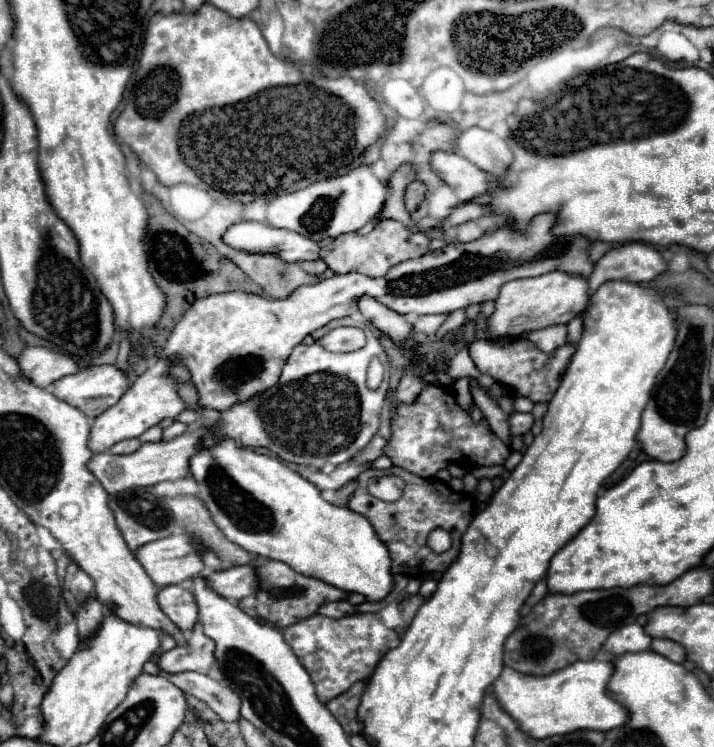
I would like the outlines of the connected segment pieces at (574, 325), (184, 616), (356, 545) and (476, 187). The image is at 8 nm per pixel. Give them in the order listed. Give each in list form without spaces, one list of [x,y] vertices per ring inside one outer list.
[[[582,313],[576,315],[576,319],[572,319],[568,323],[568,341],[570,343],[578,343],[580,341],[580,335],[582,335]]]
[[[168,585],[158,591],[158,603],[180,631],[190,631],[196,625],[198,605],[190,589],[180,585]]]
[[[222,439],[212,447],[200,449],[190,457],[190,475],[198,483],[198,497],[210,511],[212,521],[232,543],[260,557],[282,561],[308,577],[318,577],[338,589],[362,593],[368,601],[380,601],[392,591],[390,557],[384,543],[372,533],[364,517],[356,517],[348,507],[338,507],[320,497],[320,489],[306,481],[286,463],[252,449],[238,447],[232,439]]]
[[[436,151],[430,157],[432,171],[450,185],[460,201],[470,201],[488,189],[488,175],[458,153]]]

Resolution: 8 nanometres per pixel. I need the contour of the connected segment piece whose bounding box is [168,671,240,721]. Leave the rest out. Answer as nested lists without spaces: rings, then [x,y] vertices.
[[[176,673],[168,677],[176,687],[184,689],[184,693],[194,695],[204,701],[222,721],[238,721],[240,719],[240,697],[232,693],[232,689],[224,687],[216,679],[204,673]]]

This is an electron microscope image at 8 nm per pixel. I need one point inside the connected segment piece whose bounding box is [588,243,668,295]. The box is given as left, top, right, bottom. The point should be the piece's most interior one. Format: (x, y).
(636, 262)

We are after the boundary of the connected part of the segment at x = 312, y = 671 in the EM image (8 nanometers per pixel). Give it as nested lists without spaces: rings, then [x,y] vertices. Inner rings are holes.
[[[358,613],[342,619],[330,619],[324,615],[312,615],[294,627],[284,629],[284,639],[292,647],[300,665],[308,671],[316,685],[316,695],[322,703],[342,695],[356,681],[372,677],[380,659],[400,645],[400,637],[394,629],[388,629],[378,613]]]

